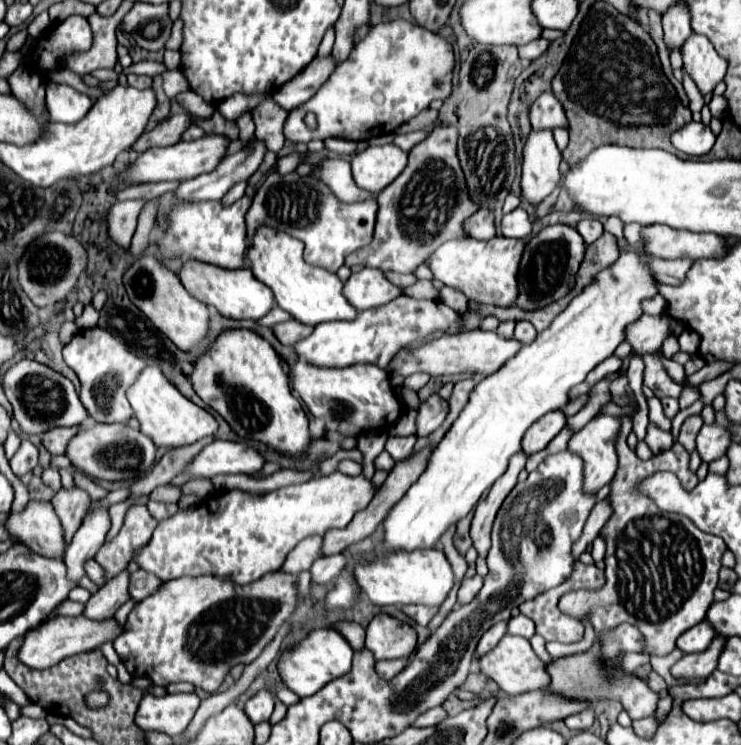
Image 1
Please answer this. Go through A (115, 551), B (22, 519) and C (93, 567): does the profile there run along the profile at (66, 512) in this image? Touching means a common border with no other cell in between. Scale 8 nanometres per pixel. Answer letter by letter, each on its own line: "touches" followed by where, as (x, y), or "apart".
A: apart
B: touches (60, 522)
C: apart

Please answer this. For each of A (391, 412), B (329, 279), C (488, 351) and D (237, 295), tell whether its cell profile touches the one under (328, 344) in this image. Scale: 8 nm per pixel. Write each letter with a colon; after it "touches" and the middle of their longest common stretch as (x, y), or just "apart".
A: touches (339, 367)
B: touches (337, 320)
C: touches (393, 357)
D: apart

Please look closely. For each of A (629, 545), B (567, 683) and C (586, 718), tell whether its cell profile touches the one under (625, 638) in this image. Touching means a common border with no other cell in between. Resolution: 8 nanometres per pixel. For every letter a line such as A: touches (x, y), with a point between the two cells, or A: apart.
A: touches (633, 626)
B: touches (601, 647)
C: apart

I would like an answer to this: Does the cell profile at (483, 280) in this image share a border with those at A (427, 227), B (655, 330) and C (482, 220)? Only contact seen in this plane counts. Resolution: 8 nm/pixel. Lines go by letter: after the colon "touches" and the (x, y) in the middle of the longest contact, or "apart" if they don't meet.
A: touches (443, 243)
B: apart
C: touches (480, 239)

